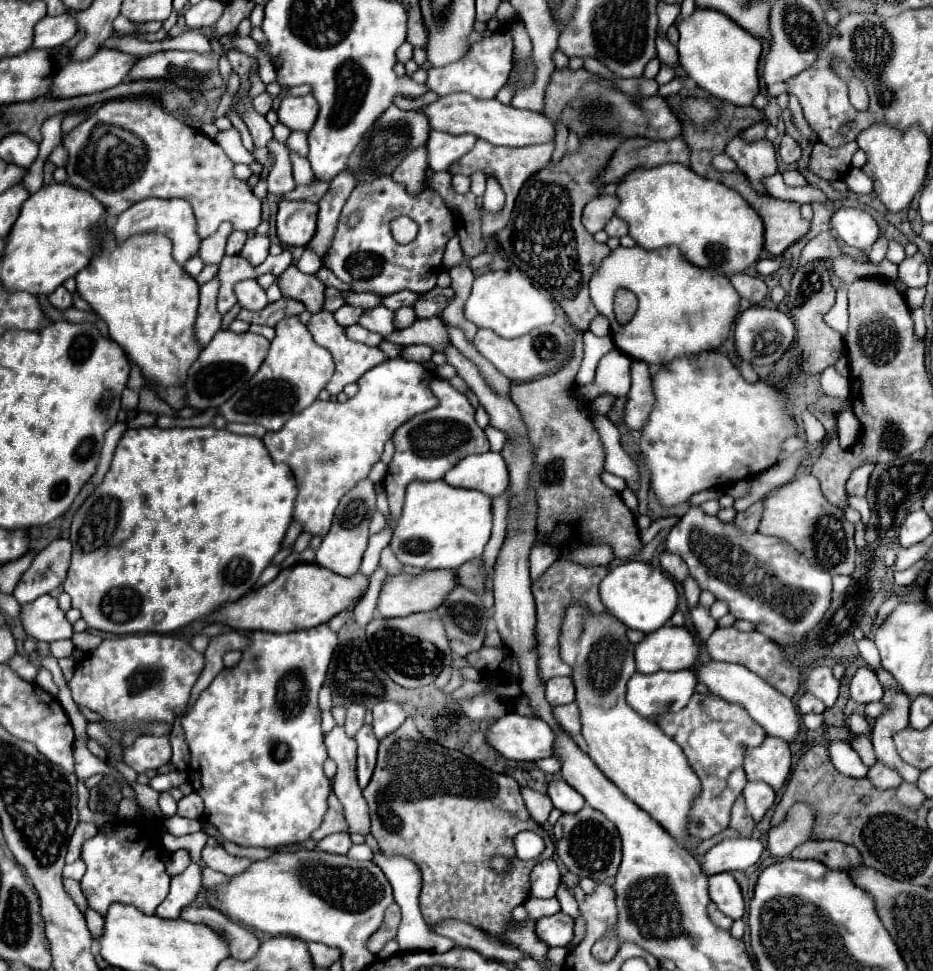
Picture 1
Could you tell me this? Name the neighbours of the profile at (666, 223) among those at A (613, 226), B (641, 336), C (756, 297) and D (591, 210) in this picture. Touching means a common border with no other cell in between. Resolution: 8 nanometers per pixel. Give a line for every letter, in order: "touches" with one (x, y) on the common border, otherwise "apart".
A: touches (625, 220)
B: touches (684, 257)
C: touches (739, 273)
D: touches (618, 204)

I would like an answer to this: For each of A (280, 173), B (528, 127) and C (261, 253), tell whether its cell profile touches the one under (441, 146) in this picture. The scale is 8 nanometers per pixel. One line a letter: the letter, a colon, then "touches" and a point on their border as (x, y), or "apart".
A: apart
B: touches (455, 133)
C: apart

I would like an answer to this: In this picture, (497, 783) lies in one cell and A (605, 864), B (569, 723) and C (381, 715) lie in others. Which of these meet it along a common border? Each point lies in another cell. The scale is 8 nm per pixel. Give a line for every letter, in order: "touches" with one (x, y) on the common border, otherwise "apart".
A: touches (554, 843)
B: apart
C: touches (394, 731)

